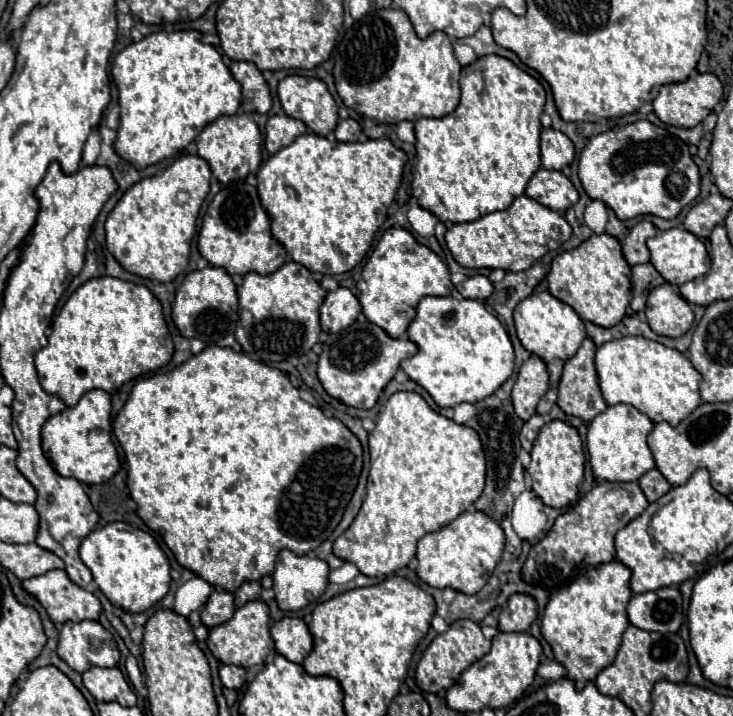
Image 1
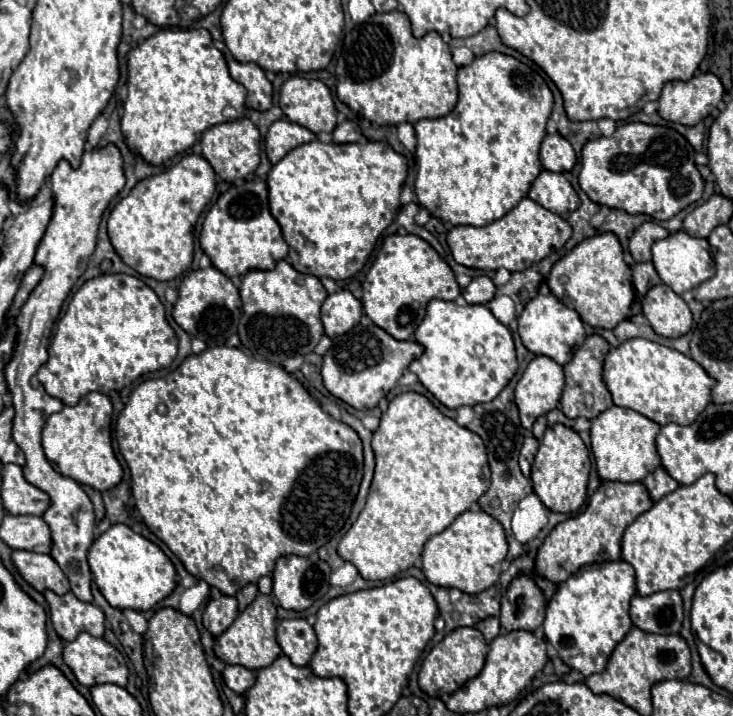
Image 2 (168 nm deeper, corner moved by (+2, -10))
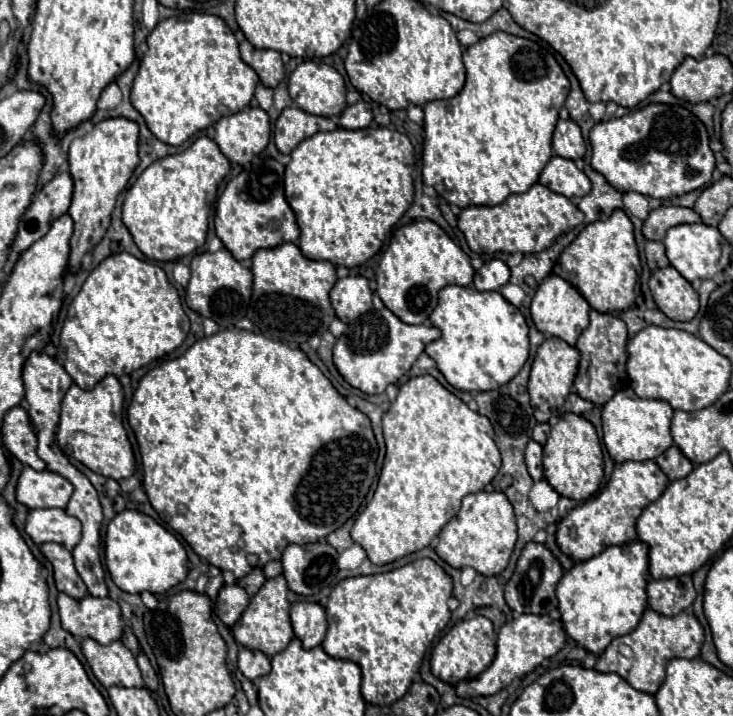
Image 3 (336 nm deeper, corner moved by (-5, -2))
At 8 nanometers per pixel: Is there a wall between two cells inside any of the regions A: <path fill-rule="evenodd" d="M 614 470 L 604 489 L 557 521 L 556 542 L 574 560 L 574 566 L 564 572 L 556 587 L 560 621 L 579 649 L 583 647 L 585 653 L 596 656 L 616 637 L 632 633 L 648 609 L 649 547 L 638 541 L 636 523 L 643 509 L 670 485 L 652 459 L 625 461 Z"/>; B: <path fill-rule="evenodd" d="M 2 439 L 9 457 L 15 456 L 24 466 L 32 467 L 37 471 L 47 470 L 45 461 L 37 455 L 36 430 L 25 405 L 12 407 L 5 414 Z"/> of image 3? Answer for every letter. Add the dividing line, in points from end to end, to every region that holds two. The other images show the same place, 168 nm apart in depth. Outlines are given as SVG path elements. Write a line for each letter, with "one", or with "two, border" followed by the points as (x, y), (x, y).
A: two, border (637, 540), (607, 546), (589, 558), (574, 562)
B: one

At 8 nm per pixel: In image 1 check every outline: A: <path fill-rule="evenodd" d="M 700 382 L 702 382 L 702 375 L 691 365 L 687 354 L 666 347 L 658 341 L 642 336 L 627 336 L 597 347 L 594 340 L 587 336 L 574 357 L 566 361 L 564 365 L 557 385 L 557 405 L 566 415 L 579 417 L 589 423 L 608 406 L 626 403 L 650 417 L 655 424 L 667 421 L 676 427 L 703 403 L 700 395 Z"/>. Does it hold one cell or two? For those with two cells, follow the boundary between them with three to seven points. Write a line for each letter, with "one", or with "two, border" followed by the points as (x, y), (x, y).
A: two, border (597, 347), (594, 352), (594, 365), (601, 395), (608, 405)

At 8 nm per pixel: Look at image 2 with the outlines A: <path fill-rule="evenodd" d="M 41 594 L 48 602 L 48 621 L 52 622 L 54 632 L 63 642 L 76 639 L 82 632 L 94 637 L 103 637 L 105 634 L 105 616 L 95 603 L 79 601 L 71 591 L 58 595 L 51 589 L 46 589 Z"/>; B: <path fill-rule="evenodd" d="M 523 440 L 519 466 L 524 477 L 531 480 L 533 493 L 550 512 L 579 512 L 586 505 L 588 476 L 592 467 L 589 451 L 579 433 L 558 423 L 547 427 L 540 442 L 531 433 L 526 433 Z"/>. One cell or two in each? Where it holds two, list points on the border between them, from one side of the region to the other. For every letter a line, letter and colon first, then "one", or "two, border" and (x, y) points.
A: one
B: two, border (539, 442), (530, 467), (530, 478)

